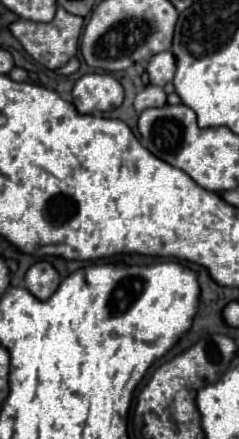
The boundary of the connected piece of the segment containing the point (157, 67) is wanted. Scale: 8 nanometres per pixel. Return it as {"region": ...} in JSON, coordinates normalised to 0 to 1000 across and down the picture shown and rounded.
{"region":[[[724,118],[649,123],[615,146],[623,182],[649,196],[690,196],[699,187],[715,187],[732,173],[732,159],[741,159],[741,141],[724,132]]]}

